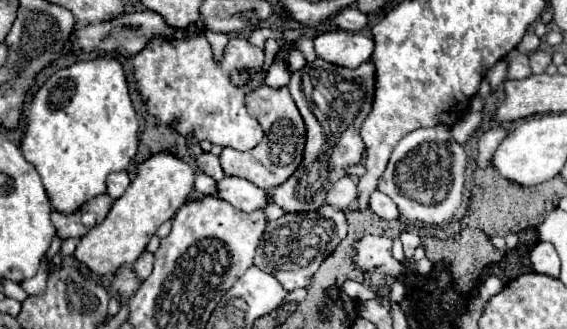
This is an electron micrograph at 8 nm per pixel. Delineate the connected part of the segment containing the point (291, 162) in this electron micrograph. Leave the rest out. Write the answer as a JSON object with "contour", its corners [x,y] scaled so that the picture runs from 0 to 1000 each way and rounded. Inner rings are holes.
{"contour":[[[457,261],[453,274],[446,274],[432,292],[432,322],[436,322],[436,340],[446,359],[453,359],[453,371],[460,377],[467,413],[439,462],[393,450],[393,462],[386,474],[390,505],[400,535],[432,541],[464,578],[478,578],[478,571],[499,559],[531,505],[534,450],[538,450],[538,407],[541,407],[538,371],[524,334],[506,261],[496,261],[496,267]]]}

